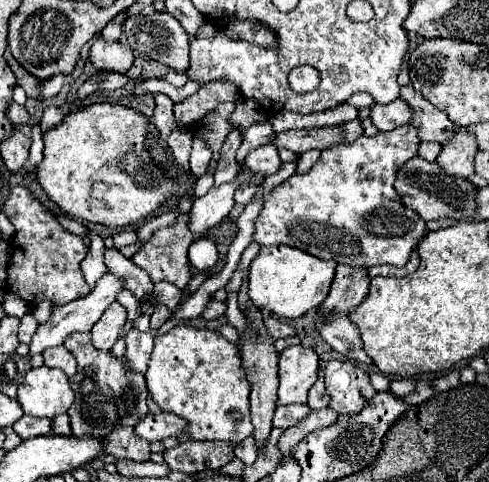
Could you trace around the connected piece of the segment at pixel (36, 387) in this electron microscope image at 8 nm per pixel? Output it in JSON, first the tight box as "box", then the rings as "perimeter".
{"box":[17,367,73,417],"perimeter":[[[37,367],[27,371],[17,389],[17,401],[25,415],[55,417],[69,409],[73,401],[73,389],[59,369]]]}

